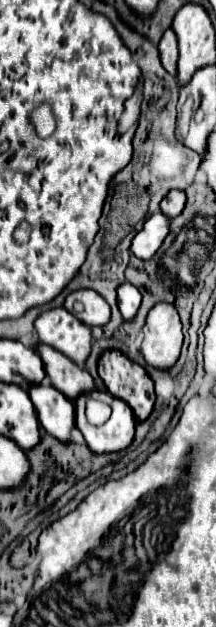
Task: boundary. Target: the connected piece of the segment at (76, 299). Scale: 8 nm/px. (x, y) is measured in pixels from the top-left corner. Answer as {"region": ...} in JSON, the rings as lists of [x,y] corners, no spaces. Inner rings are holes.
{"region":[[[88,288],[70,292],[64,300],[64,308],[88,326],[102,326],[110,320],[108,302],[98,292]]]}

